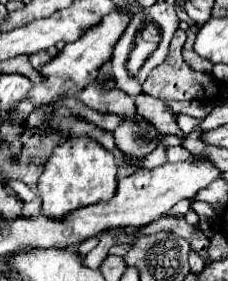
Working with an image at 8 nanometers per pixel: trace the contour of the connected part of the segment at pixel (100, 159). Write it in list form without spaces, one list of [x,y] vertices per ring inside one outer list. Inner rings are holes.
[[[87,136],[65,140],[57,146],[39,176],[39,196],[43,200],[43,214],[59,220],[77,208],[111,200],[117,192],[117,160]]]

